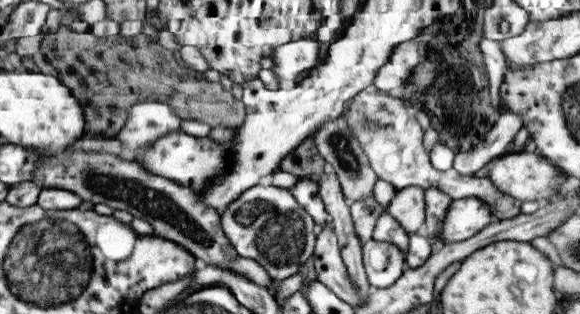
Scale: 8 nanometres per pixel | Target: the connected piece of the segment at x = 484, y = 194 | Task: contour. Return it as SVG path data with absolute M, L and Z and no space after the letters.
M371 84L345 104L345 113L341 115L362 146L378 180L388 182L395 190L408 186L423 190L433 187L455 200L478 198L488 206L491 216L499 221L518 215L521 202L512 196L502 195L487 177L461 176L453 168L446 171L435 170L428 159L428 152L421 145L421 128L411 108L399 97L391 97L386 90L375 89Z

